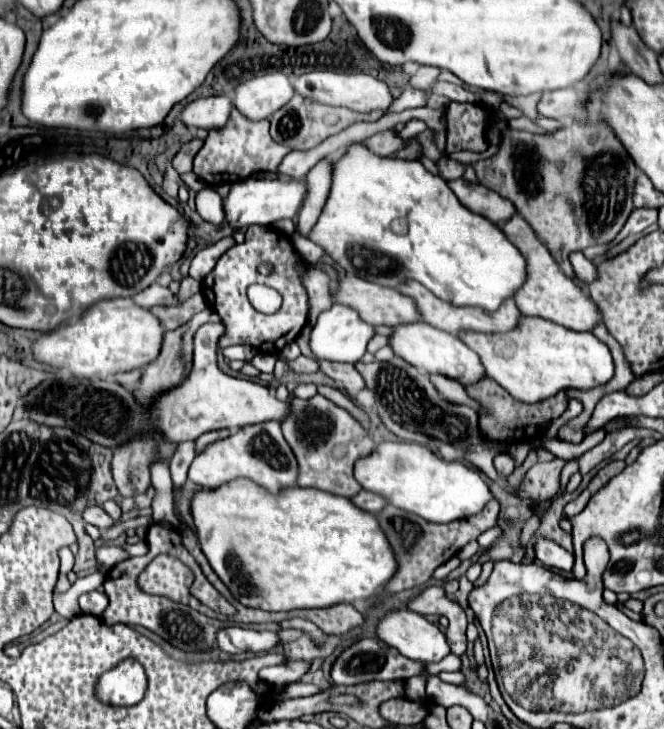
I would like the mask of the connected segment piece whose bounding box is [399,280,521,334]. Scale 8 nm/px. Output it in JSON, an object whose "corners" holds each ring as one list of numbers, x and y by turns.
{"corners":[[407,280,405,284,401,284,399,292,411,296,421,312,421,318,423,322,439,328,439,330,445,330,449,334,459,334,459,332,511,332,513,328,517,328,519,320,521,320,521,312,515,304,515,300,505,300,505,304,497,310,497,312,485,312,481,308,453,308,453,304,445,304,443,300,437,300,437,296,433,296,427,288,421,288,421,284,413,282,413,280]]}

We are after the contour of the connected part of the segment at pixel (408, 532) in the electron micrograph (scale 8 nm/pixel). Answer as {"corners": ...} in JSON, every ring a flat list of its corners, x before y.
{"corners":[[491,500,485,506,485,512,479,512,475,516,455,520,455,522,449,522,449,524,433,524,433,522,427,522,427,520,419,518,417,514,409,514,401,508,395,508,395,506,385,506,385,510,377,514,377,520,379,520,381,528,385,530,389,542,395,550,395,556,399,560,397,576,393,576,393,580,385,586,385,590,387,592,401,592,401,590,425,586,431,580,435,568,445,564,451,556,455,556,453,550,455,552,461,550,471,540,477,540,481,536,481,532,497,526,499,510,501,510,499,502]]}

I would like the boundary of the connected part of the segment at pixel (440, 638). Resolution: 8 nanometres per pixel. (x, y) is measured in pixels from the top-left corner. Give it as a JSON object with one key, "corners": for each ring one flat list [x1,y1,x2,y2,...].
{"corners":[[411,610,389,612,377,626,377,636,403,656,417,662,439,662,451,648,445,634,425,616]]}

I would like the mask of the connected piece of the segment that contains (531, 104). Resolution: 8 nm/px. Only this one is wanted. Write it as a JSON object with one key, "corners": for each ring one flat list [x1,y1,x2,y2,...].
{"corners":[[529,94,529,96,515,96,515,98,507,96,505,100,507,100,511,106,515,106,515,108,523,110,523,114,525,114,527,118,535,120,535,118,537,118,535,104,537,104,537,100,539,100,539,98,541,98,541,94]]}

